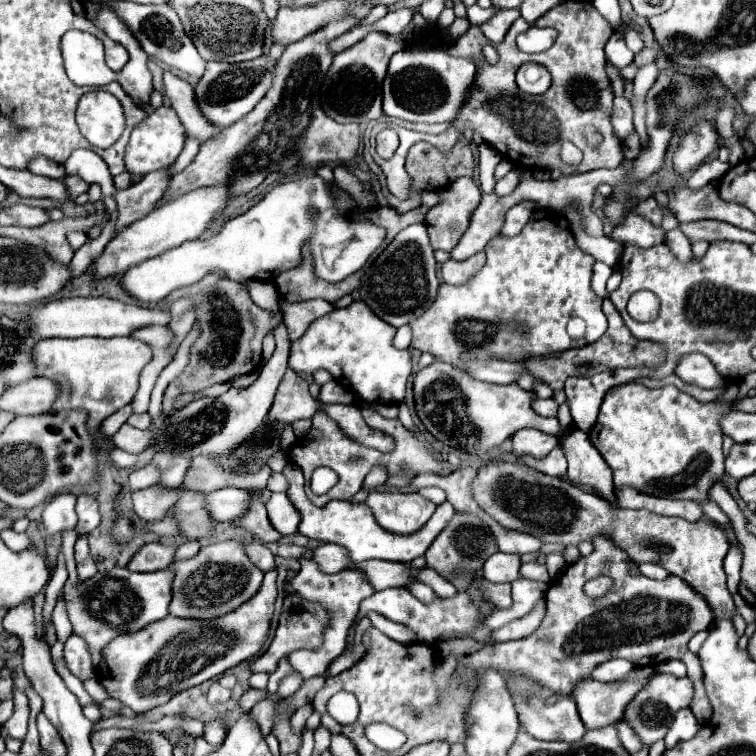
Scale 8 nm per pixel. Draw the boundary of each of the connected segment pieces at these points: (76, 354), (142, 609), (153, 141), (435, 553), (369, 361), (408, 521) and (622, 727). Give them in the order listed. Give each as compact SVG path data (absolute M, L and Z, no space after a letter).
M48 338L48 340L40 340L36 344L34 360L38 366L38 376L56 380L62 388L62 394L56 400L52 412L84 408L90 414L88 428L90 428L90 432L96 432L104 418L108 418L110 414L114 414L116 410L120 410L122 406L132 402L132 398L138 392L138 376L140 376L142 368L152 360L152 348L146 342L136 340L136 338L74 338L74 340Z
M64 544L62 552L66 558L68 576L70 576L64 588L68 616L72 620L74 634L80 634L88 642L94 666L100 664L102 648L104 644L108 644L108 640L124 632L136 632L148 626L150 622L156 622L168 616L168 604L172 600L172 580L174 580L174 572L170 568L148 572L148 574L130 572L128 568L112 568L112 572L104 572L104 574L98 572L92 580L76 584L72 546Z
M160 106L152 114L148 114L140 124L134 126L124 152L126 172L130 172L132 176L146 176L154 170L168 168L180 156L182 148L184 148L184 126L180 118L176 116L174 108Z
M456 512L446 528L436 536L432 546L426 550L426 562L430 568L436 568L440 576L450 580L458 590L468 590L474 580L474 572L484 566L488 556L498 550L492 530L470 512Z
M354 300L350 306L338 308L322 320L316 320L300 340L292 342L290 368L298 374L328 370L338 384L350 388L368 404L400 404L412 374L412 352L410 348L394 348L394 334L394 326L378 318L362 300Z
M370 492L366 504L376 512L376 522L390 532L416 532L436 510L436 504L418 492Z
M624 720L614 722L614 728L618 730L618 738L620 738L622 746L624 746L628 752L636 752L636 750L640 750L640 748L642 748L640 740L636 740L636 736L634 736L632 728L630 728L630 726L628 726Z

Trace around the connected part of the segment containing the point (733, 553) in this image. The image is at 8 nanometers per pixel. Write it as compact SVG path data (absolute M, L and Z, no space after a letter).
M726 530L730 542L732 542L732 548L728 552L728 556L724 558L724 570L726 570L726 576L728 576L728 590L732 594L738 592L738 582L740 582L740 566L742 566L742 554L736 550L736 536L734 532Z

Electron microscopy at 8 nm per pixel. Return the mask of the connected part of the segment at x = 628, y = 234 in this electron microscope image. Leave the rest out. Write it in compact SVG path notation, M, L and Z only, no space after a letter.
M628 212L624 222L612 230L610 238L620 244L636 244L640 248L652 248L664 240L664 234L666 232L660 226L648 224L648 220L636 216L634 212Z

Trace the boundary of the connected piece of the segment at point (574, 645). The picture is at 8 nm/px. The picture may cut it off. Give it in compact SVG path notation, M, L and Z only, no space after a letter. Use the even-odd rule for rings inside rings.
M594 536L594 552L570 564L546 590L546 616L532 636L484 646L480 652L460 658L460 662L476 664L476 668L494 666L504 676L510 672L526 674L542 686L568 696L578 680L590 678L592 668L606 660L630 658L634 666L658 666L664 660L678 658L686 664L687 676L696 690L689 708L698 722L706 722L712 716L712 708L704 690L700 660L688 650L688 640L700 630L710 628L712 622L714 614L694 586L678 576L664 580L646 578L622 548L604 536ZM600 574L610 576L614 582L606 592L608 596L586 596L584 584Z

